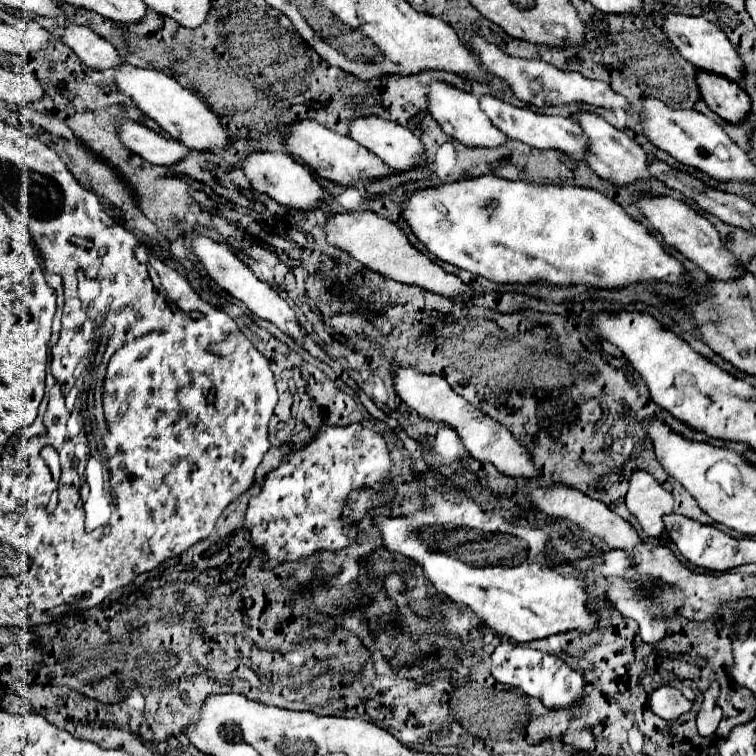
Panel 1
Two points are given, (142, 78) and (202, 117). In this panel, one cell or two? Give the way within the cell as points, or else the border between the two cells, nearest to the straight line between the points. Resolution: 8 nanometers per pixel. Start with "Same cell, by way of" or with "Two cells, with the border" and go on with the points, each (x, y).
Same cell, by way of (169, 102)

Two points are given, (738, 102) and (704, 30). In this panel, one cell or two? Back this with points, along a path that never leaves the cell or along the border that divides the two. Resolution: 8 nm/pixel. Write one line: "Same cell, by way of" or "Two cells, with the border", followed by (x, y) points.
Two cells, with the border (696, 69), (709, 71), (710, 73), (716, 75), (724, 75), (725, 78), (731, 79), (732, 81), (735, 81), (737, 84), (740, 85)

